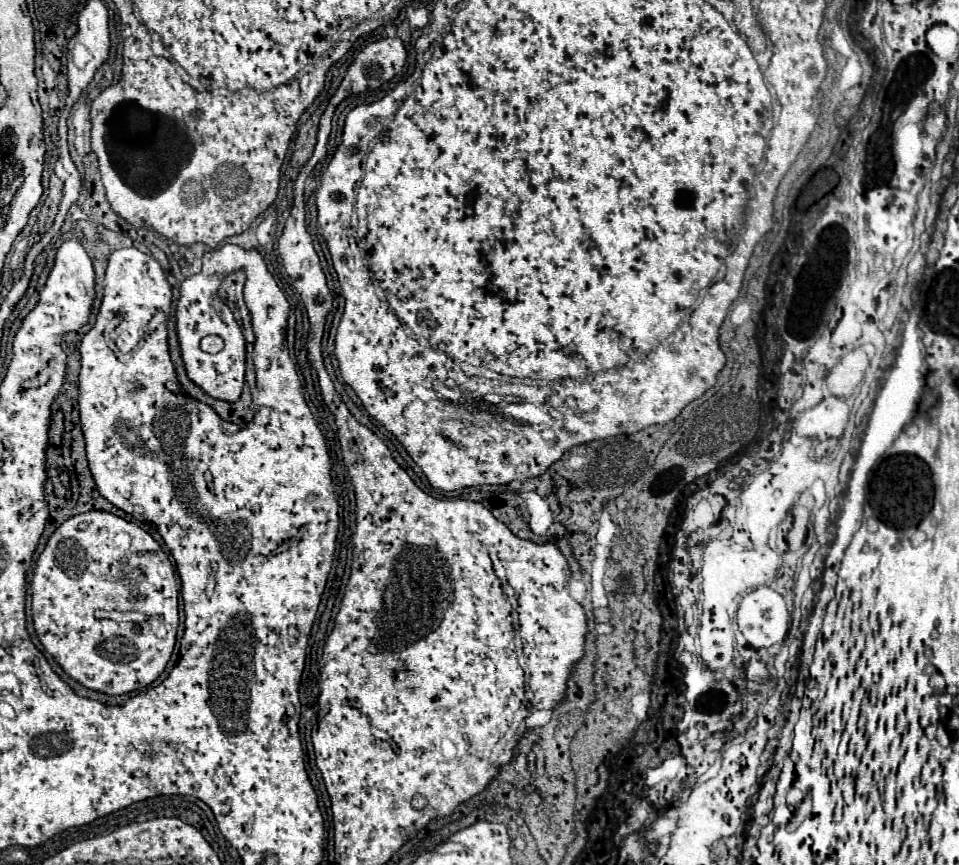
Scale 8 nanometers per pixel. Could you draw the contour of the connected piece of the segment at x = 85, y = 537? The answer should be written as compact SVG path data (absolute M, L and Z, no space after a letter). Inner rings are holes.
M102 510L72 516L50 536L36 562L32 578L32 620L42 646L54 656L62 670L82 686L114 696L146 688L164 672L176 644L178 582L174 568L162 546L138 524ZM126 564L132 568L130 578L140 572L134 584L144 598L118 596L120 600L112 602L112 594L104 594L104 578L100 576L122 576L120 570ZM100 608L114 614L100 618Z

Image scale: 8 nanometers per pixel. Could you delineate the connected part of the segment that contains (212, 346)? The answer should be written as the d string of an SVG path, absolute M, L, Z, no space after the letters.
M206 336L206 338L202 338L200 348L202 348L204 352L216 354L216 352L220 352L220 350L224 348L224 342L222 342L222 338L220 338L220 336Z

